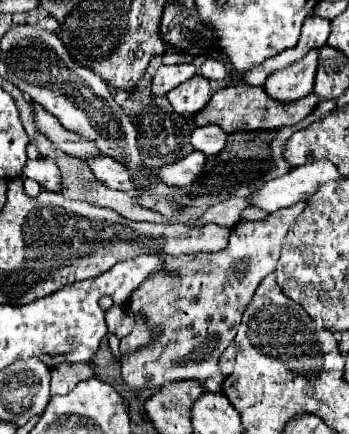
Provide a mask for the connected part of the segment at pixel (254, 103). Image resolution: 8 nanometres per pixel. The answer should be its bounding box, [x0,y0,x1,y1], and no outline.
[195,85,319,133]

